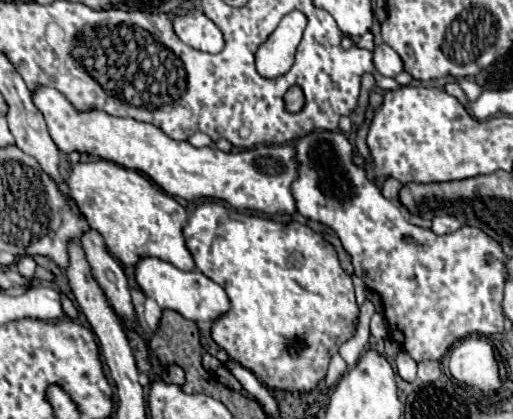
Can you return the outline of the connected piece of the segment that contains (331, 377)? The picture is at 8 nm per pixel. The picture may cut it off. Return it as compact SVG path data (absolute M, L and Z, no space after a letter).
M335 353L329 363L328 371L325 377L325 387L323 393L327 394L332 386L336 385L340 377L347 369L347 364L344 359L339 356L339 353Z

